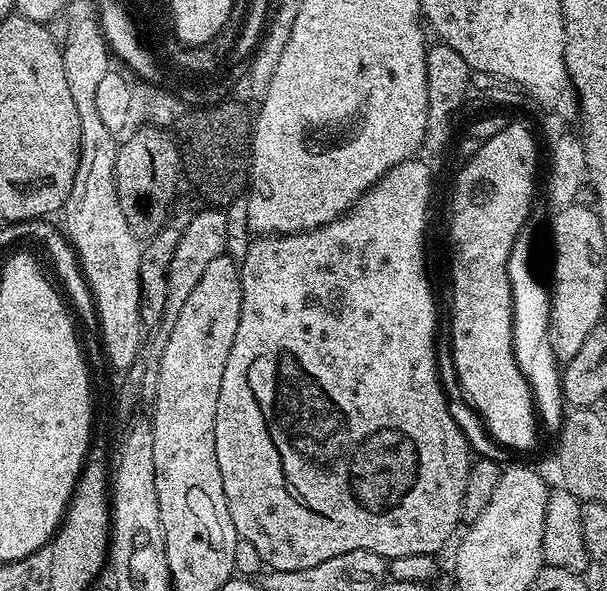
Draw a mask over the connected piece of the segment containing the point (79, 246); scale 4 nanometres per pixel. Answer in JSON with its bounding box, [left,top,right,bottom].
[60,19,144,370]

